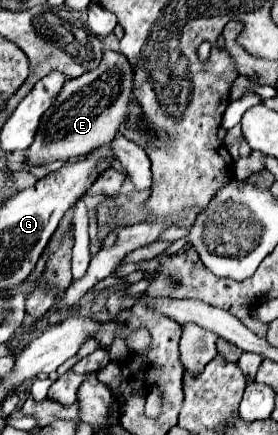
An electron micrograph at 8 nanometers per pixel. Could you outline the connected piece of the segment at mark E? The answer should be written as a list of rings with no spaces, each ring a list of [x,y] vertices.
[[[105,51],[103,61],[97,69],[87,71],[81,77],[69,79],[63,85],[59,97],[41,119],[35,141],[27,149],[27,161],[31,165],[57,159],[67,161],[71,157],[89,153],[95,147],[107,145],[119,131],[121,123],[125,123],[131,99],[133,71],[127,57],[123,57],[123,53],[117,51]]]

